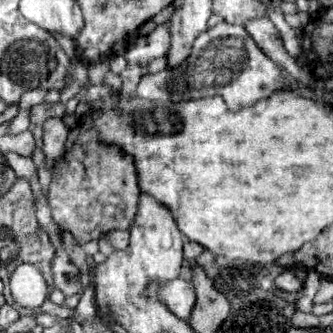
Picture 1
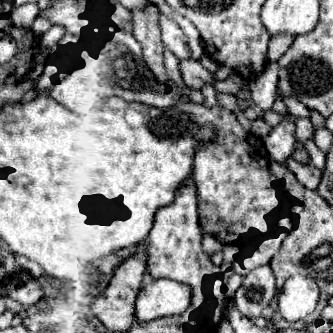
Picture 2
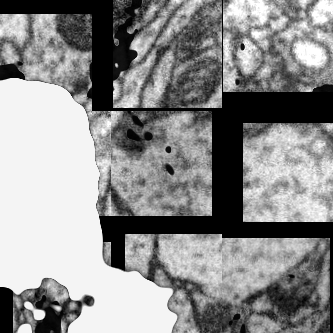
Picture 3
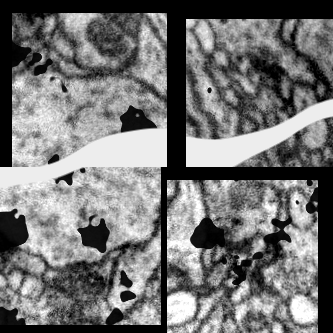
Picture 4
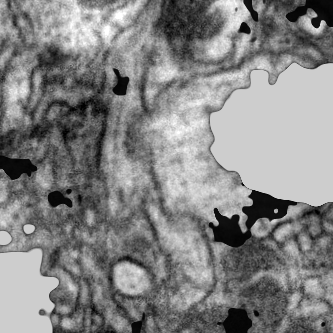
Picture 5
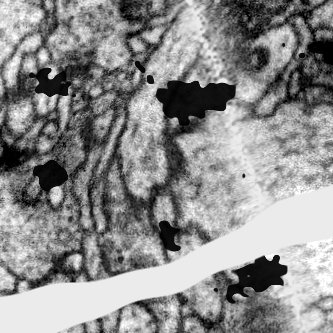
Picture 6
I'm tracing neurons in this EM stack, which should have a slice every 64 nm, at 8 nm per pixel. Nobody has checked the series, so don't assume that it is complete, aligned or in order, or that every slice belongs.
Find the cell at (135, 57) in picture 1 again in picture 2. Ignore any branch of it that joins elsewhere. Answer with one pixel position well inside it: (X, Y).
(173, 35)

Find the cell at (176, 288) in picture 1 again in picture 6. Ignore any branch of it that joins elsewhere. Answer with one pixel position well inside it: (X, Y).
(134, 323)

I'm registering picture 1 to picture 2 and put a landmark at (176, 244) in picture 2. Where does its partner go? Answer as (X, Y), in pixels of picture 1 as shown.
(151, 237)

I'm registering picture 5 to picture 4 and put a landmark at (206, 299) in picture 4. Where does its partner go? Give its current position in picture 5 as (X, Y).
(104, 273)

